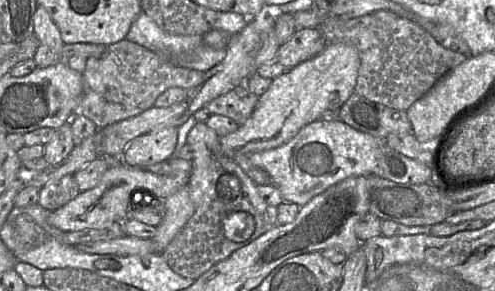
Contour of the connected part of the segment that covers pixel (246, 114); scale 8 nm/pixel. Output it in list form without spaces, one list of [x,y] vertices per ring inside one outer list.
[[[243,84],[213,99],[203,109],[209,115],[222,115],[242,125],[252,115],[258,101],[259,97]]]

